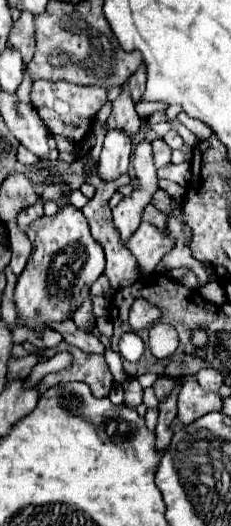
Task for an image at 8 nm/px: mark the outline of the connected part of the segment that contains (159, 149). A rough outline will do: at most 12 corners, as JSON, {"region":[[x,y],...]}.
{"region":[[154,139],[156,167],[170,163],[170,147],[162,139]]}

